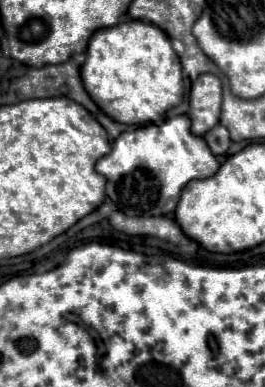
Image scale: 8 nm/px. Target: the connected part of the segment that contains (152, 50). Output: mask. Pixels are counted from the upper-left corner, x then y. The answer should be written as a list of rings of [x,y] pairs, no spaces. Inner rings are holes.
[[[125,21],[93,33],[81,79],[91,99],[115,121],[125,125],[155,123],[183,101],[183,75],[171,39],[153,23]]]

